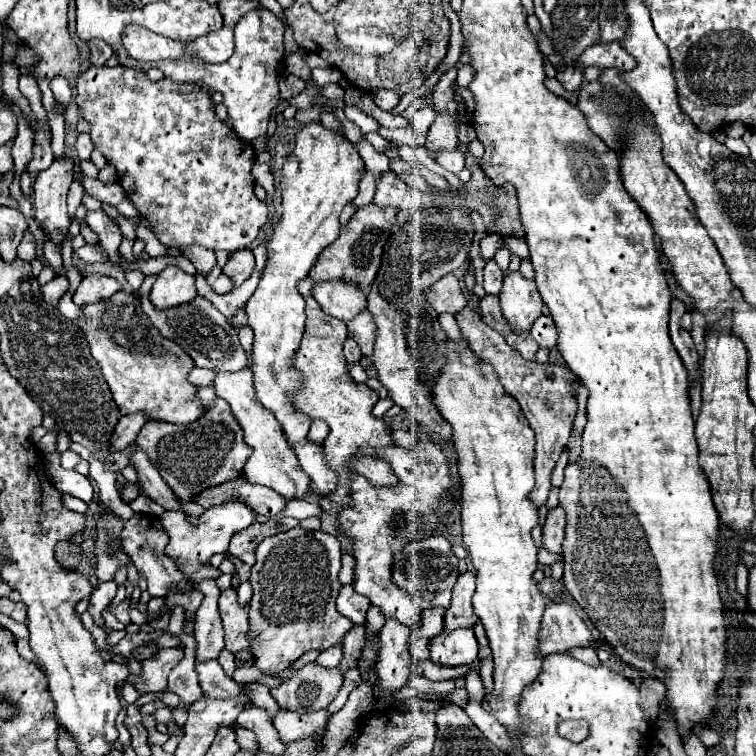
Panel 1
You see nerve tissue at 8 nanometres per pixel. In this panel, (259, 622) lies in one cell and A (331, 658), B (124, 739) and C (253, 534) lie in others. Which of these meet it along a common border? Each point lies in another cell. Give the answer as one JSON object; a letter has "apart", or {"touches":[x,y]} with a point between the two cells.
{"A":{"touches":[329,648]},"B":"apart","C":{"touches":[269,536]}}

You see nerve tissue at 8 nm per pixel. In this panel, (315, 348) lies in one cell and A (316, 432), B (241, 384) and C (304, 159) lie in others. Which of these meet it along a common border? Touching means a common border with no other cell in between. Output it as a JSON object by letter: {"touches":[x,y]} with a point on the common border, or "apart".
{"A":{"touches":[325,423]},"B":"apart","C":{"touches":[297,350]}}

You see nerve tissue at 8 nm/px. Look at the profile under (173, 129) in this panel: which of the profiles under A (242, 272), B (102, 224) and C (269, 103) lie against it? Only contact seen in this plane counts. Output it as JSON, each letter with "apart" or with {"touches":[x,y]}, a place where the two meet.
{"A":{"touches":[237,249]},"B":"apart","C":{"touches":[189,82]}}

